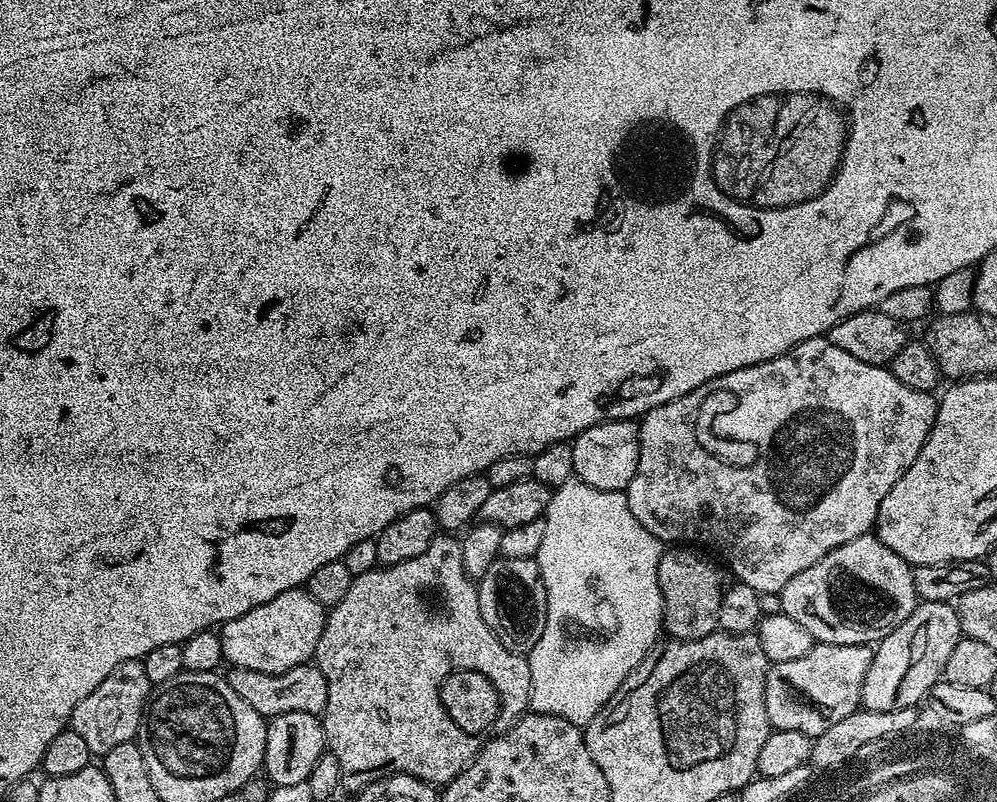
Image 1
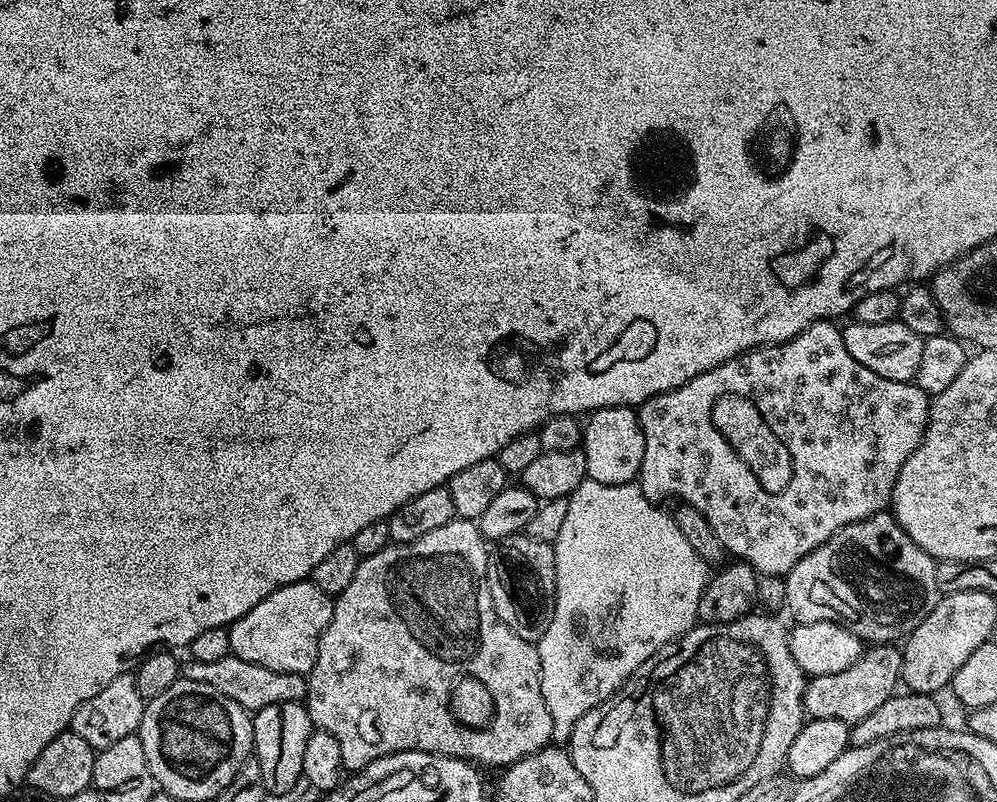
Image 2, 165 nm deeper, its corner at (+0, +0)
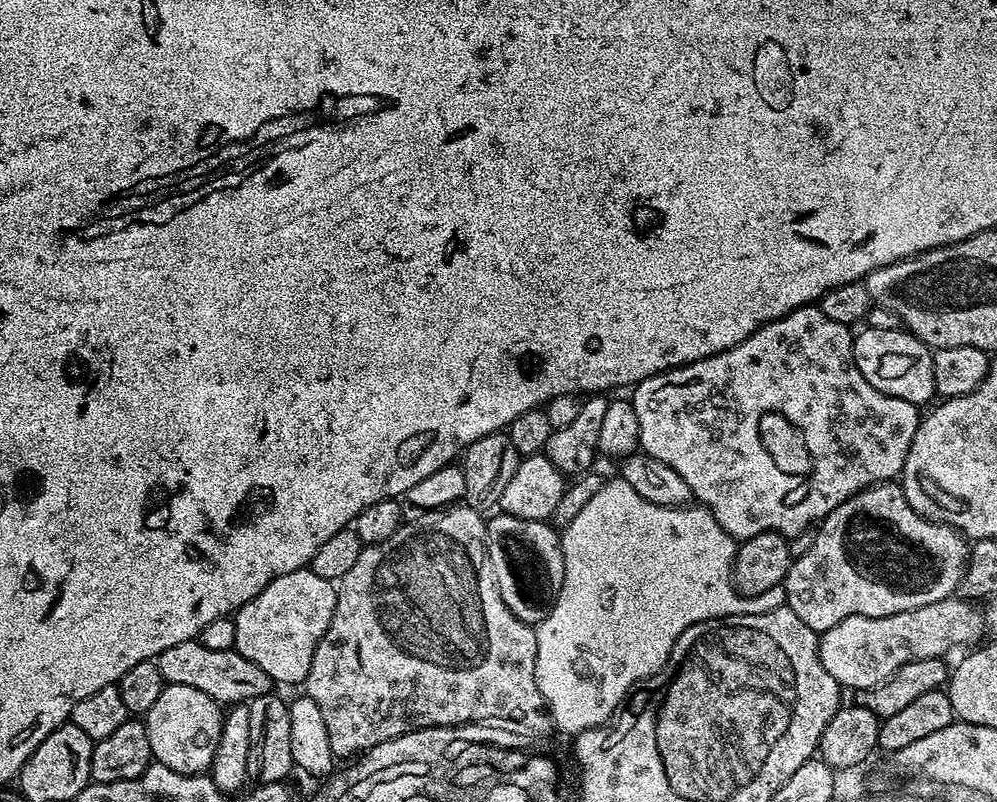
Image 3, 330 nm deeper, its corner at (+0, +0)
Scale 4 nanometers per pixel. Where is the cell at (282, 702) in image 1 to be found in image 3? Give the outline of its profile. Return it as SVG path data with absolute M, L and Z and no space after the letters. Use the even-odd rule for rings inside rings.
M199 639L178 642L178 646L162 650L162 654L155 661L158 670L162 670L165 684L194 686L194 690L202 690L202 694L221 706L250 702L259 696L269 695L274 688L270 674L254 666L250 658L242 658L242 654L235 650L209 650L200 644Z

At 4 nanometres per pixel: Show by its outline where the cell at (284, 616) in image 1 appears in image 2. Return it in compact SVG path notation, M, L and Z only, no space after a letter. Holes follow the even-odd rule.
M311 579L299 580L274 590L274 594L262 598L262 602L254 606L254 610L242 614L242 618L235 620L228 628L231 655L242 658L242 662L254 662L254 666L266 666L266 670L301 674L311 672L318 658L318 642L332 617L333 603L333 597L326 595Z

